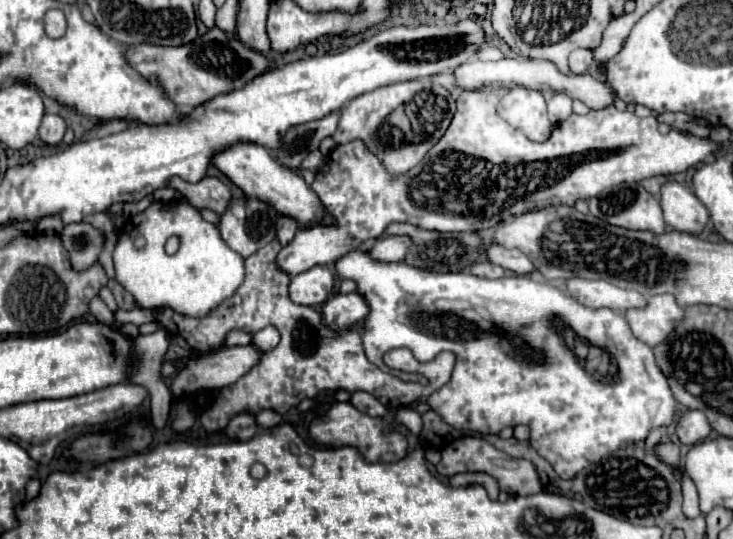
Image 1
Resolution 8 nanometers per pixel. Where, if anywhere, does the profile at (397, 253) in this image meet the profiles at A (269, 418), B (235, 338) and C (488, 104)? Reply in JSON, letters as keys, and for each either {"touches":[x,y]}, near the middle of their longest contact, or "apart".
{"A":"apart","B":"apart","C":{"touches":[374,240]}}

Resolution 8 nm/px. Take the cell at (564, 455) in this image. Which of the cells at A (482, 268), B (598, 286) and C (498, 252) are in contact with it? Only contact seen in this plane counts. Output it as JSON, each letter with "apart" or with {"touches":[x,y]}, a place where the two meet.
{"A":{"touches":[486,277]},"B":{"touches":[588,305]},"C":{"touches":[522,275]}}

